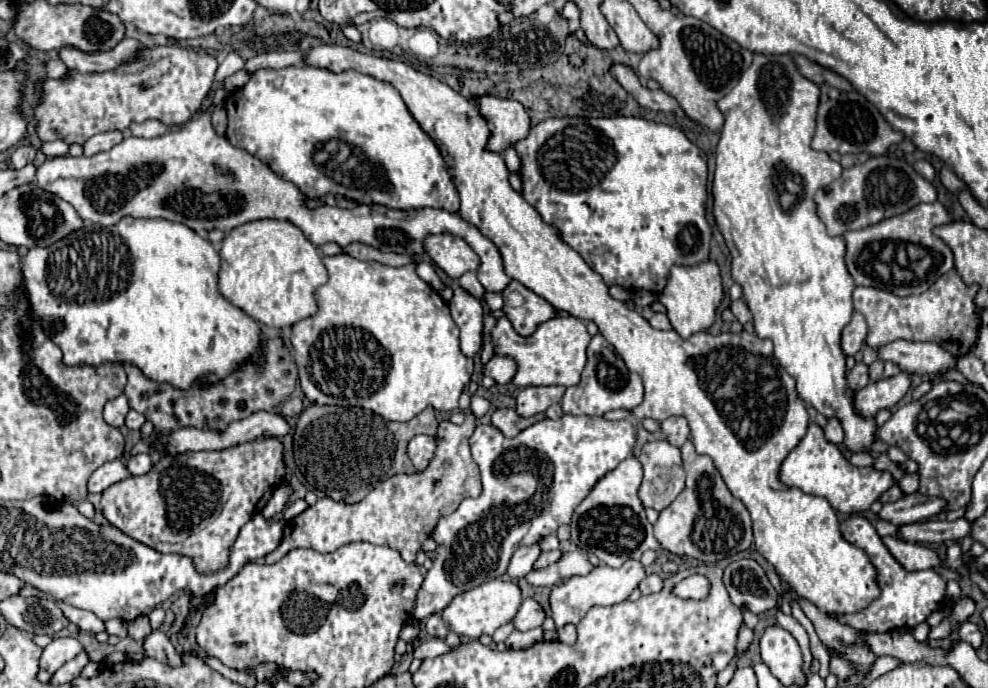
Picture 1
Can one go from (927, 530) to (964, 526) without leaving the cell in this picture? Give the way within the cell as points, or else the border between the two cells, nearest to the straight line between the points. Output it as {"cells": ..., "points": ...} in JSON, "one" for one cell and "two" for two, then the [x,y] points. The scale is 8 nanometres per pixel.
{"cells":"one","points":[[931,526]]}

